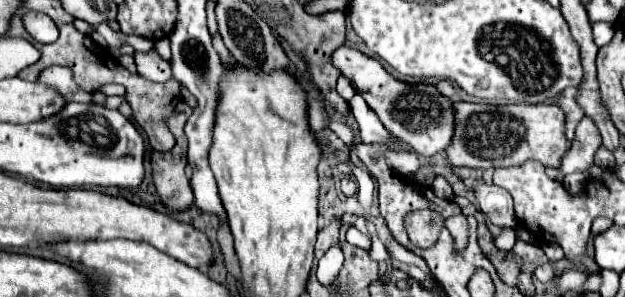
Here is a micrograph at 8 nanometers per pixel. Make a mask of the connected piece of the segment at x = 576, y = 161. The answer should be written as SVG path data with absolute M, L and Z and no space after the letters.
M584 117L582 123L576 127L576 139L574 139L574 149L570 149L564 159L562 159L562 165L560 165L560 175L556 177L558 183L562 183L562 179L574 171L586 171L592 167L592 157L598 149L596 143L598 141L598 131L594 127L594 123Z

